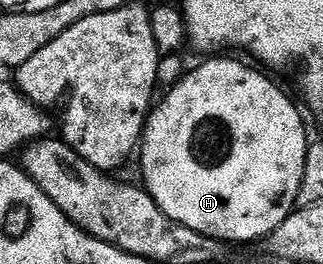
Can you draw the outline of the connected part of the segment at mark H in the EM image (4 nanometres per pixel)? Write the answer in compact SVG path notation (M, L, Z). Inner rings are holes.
M210 57L207 63L199 65L195 71L190 71L160 102L151 110L150 117L146 121L146 130L142 132L142 142L140 144L140 156L142 155L142 179L144 190L160 205L160 209L172 221L184 225L201 235L222 243L254 243L257 239L265 240L274 232L277 227L287 217L291 211L295 210L298 202L298 190L300 181L304 177L304 161L306 160L306 127L302 124L303 112L299 104L289 99L276 84L269 74L261 70L253 71L250 67L245 67L242 63L237 63L234 57Z

